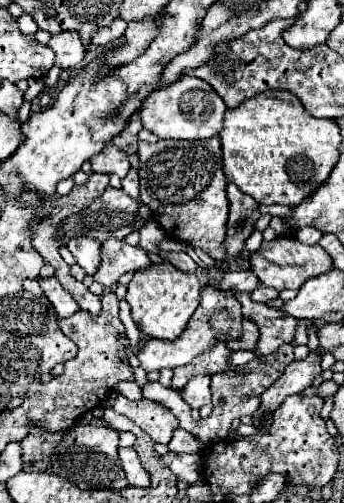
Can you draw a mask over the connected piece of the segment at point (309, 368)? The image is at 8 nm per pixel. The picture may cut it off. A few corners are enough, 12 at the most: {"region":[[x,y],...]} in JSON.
{"region":[[321,349],[285,367],[261,395],[255,419],[275,411],[285,397],[311,387],[321,375]]}

